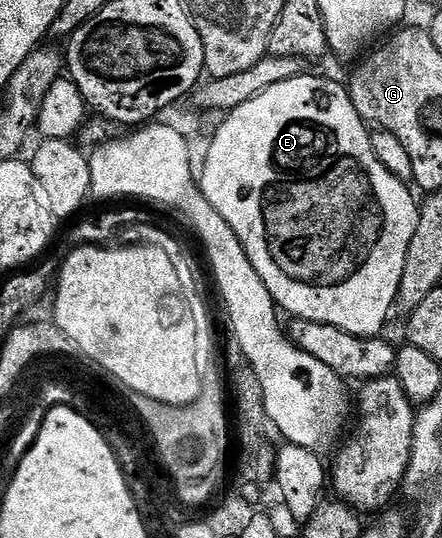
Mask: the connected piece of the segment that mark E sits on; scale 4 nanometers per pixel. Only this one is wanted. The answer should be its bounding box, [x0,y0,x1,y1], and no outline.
[198,75,421,337]

